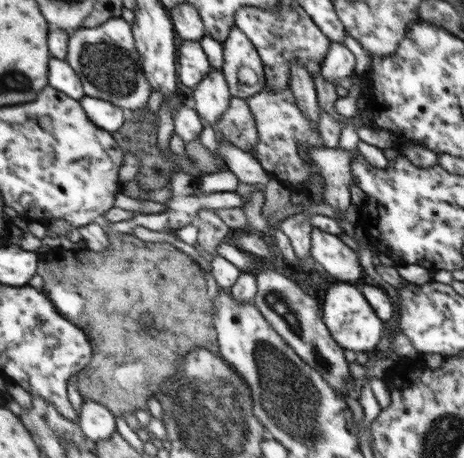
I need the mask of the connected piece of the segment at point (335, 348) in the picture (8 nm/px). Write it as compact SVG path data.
M267 269L257 272L257 295L254 297L255 307L263 313L263 317L269 321L269 325L283 337L283 341L290 345L295 354L315 369L328 385L340 393L344 398L349 397L344 393L344 382L350 377L348 363L345 360L344 349L341 349L322 319L322 311L315 298L300 290L297 283L275 269Z

